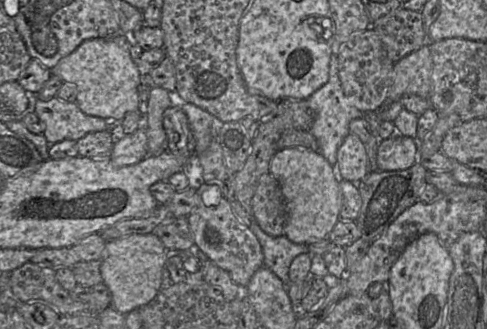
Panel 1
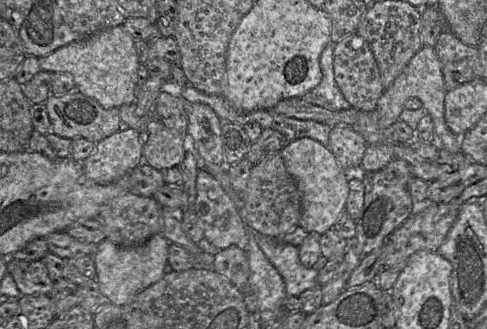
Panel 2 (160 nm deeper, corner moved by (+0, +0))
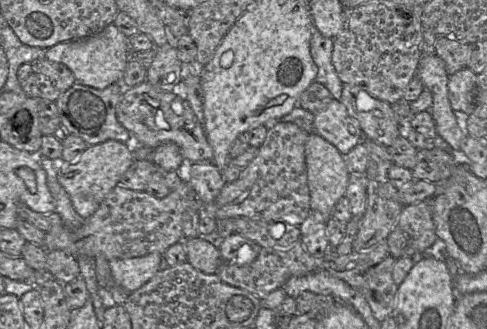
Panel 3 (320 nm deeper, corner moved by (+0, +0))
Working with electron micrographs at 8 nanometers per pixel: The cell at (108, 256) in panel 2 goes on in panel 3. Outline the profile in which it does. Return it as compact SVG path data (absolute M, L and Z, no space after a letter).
M152 252L140 257L112 259L109 266L114 281L127 293L132 293L160 270L162 258L162 253Z

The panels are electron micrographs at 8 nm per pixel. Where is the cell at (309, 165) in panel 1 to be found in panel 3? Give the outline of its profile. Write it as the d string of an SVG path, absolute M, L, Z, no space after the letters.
M310 133L307 138L305 161L311 210L312 212L319 212L327 221L331 218L331 212L338 200L345 196L350 174L343 155L335 146L316 133Z

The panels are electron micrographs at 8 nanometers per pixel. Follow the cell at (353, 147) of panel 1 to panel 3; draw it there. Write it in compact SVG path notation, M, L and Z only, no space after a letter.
M332 99L328 106L314 114L314 132L335 146L342 155L363 142L364 133L343 103Z

